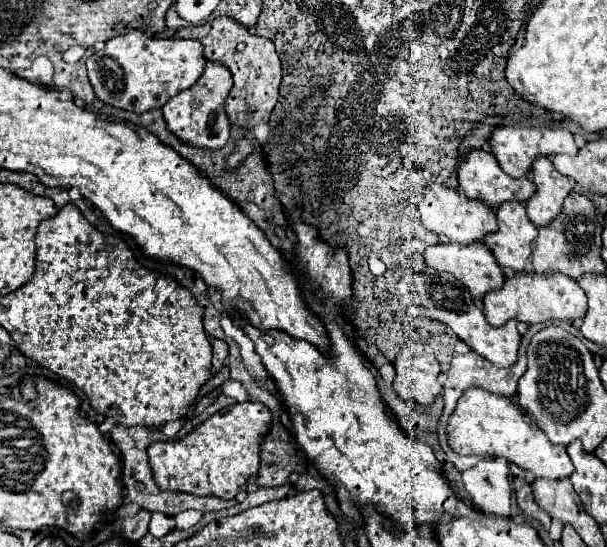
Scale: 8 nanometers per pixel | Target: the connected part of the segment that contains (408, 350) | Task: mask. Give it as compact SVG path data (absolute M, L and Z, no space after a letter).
M406 344L398 352L394 366L396 378L392 388L402 400L428 406L440 394L440 384L436 380L440 374L440 362L426 344Z

